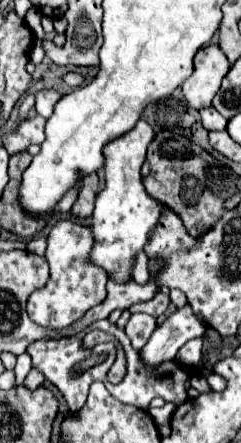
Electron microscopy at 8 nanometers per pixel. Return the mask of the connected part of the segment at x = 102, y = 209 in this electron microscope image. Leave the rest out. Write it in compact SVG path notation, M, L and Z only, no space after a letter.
M140 120L128 136L120 136L118 140L112 140L104 148L104 172L106 172L106 188L98 192L96 206L92 214L90 230L94 234L94 246L88 256L90 264L104 268L112 280L128 282L132 280L132 268L136 254L144 250L144 244L148 242L150 234L156 230L156 224L160 222L162 204L158 200L152 200L142 186L140 168L146 160L146 148L152 142L154 132L150 124Z

